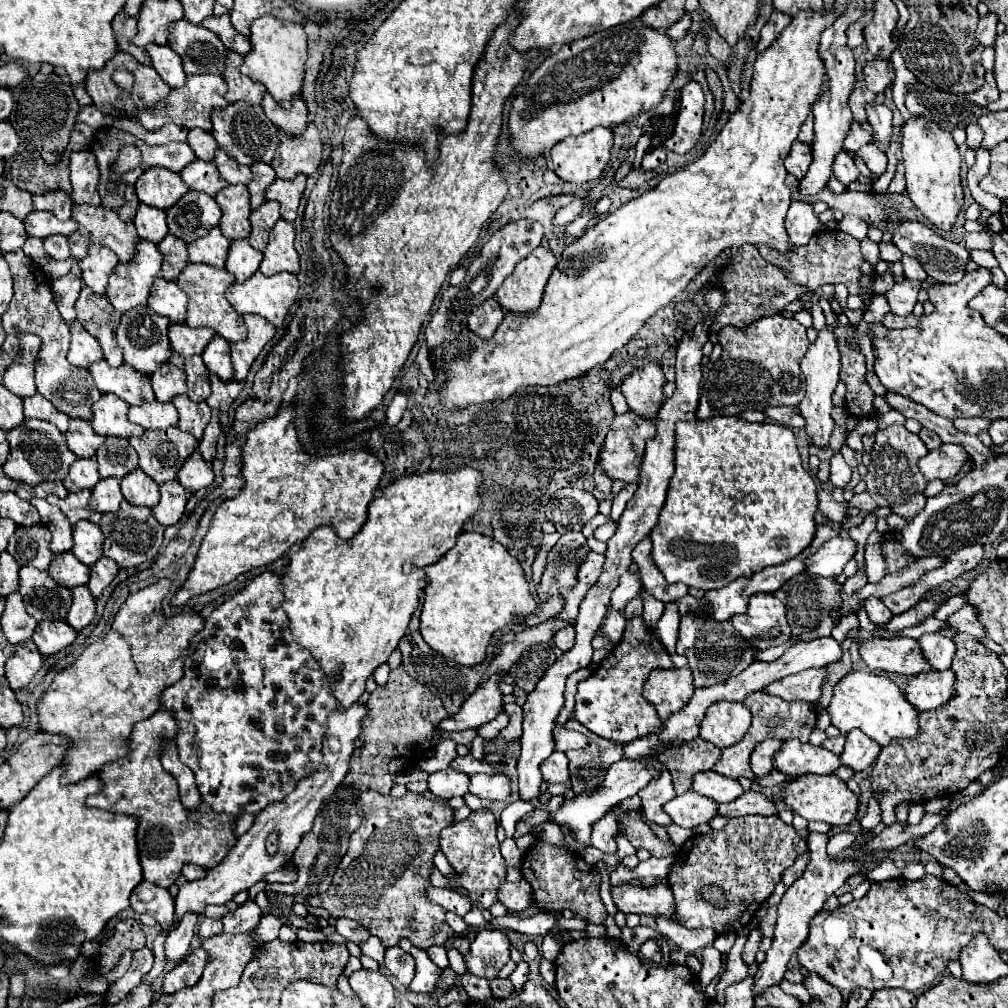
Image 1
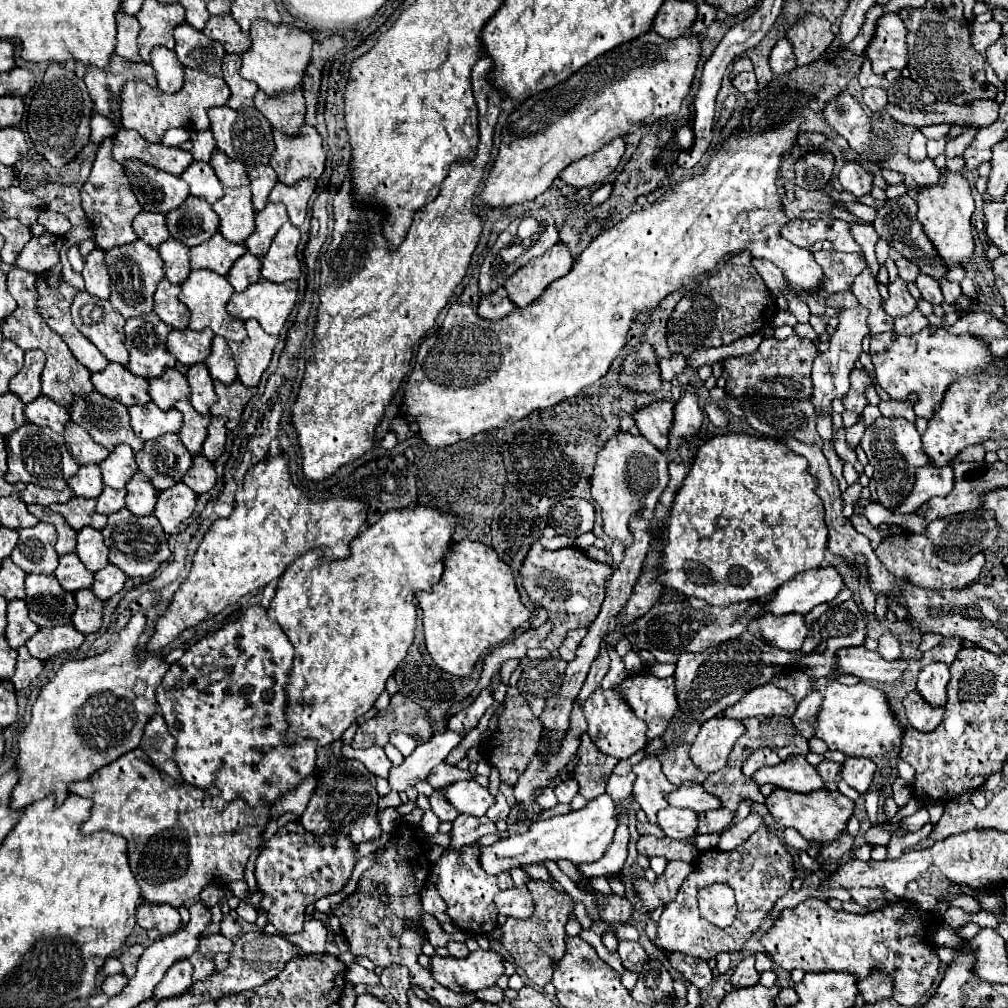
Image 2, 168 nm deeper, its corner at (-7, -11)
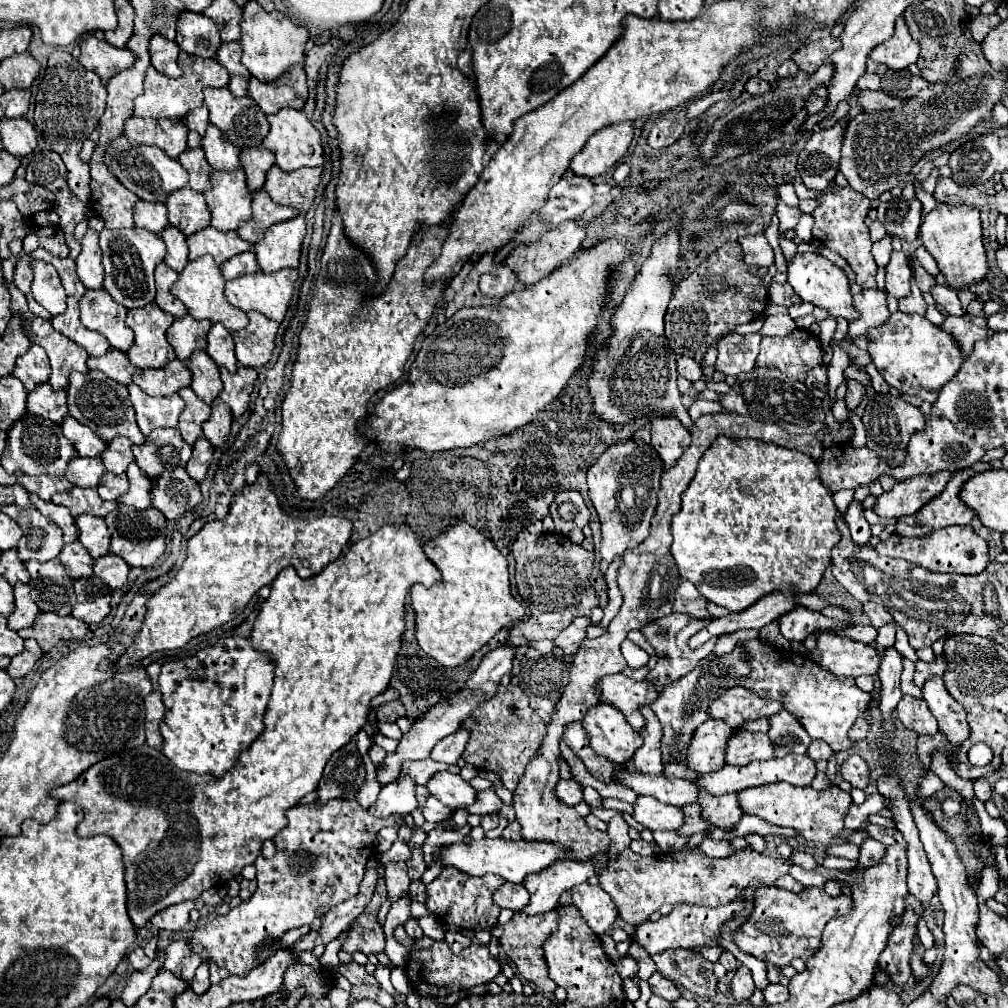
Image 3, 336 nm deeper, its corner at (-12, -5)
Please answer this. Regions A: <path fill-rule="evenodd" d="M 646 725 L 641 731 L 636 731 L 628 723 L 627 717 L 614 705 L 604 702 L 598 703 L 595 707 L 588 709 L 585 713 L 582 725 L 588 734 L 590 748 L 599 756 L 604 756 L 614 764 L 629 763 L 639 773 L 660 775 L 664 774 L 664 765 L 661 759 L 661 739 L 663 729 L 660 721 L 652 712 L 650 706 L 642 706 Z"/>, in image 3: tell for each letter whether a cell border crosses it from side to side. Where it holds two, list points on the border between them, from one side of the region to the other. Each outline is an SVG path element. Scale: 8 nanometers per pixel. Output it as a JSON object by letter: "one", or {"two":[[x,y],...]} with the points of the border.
{"A":{"two":[[640,731],[642,743],[633,753],[630,763]]}}

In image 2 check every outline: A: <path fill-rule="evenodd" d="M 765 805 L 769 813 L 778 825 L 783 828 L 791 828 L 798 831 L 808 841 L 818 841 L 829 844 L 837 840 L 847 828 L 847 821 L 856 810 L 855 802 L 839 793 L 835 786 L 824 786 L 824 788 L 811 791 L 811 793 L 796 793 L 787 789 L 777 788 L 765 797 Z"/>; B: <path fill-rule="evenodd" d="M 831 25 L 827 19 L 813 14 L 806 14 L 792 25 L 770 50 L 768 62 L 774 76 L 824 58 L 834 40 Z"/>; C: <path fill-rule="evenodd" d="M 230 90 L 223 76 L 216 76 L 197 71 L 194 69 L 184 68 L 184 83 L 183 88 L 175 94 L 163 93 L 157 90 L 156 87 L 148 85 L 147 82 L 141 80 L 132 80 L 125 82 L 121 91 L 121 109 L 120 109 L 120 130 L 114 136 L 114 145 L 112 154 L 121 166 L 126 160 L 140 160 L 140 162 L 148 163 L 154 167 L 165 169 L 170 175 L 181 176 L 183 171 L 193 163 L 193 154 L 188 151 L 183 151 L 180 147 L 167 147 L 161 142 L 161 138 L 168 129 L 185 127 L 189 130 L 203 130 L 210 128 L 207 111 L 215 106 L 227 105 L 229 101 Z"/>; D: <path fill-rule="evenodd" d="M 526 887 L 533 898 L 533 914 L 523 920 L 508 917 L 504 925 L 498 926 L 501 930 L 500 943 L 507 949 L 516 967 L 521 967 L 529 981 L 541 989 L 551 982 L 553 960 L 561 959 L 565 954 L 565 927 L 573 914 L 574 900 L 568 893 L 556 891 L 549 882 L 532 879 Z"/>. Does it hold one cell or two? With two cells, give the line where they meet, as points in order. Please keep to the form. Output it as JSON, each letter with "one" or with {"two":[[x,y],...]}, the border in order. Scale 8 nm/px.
{"A":"one","B":{"two":[[785,36],[790,42],[796,65]]},"C":{"two":[[121,127],[136,130],[149,142],[159,142]]},"D":"one"}

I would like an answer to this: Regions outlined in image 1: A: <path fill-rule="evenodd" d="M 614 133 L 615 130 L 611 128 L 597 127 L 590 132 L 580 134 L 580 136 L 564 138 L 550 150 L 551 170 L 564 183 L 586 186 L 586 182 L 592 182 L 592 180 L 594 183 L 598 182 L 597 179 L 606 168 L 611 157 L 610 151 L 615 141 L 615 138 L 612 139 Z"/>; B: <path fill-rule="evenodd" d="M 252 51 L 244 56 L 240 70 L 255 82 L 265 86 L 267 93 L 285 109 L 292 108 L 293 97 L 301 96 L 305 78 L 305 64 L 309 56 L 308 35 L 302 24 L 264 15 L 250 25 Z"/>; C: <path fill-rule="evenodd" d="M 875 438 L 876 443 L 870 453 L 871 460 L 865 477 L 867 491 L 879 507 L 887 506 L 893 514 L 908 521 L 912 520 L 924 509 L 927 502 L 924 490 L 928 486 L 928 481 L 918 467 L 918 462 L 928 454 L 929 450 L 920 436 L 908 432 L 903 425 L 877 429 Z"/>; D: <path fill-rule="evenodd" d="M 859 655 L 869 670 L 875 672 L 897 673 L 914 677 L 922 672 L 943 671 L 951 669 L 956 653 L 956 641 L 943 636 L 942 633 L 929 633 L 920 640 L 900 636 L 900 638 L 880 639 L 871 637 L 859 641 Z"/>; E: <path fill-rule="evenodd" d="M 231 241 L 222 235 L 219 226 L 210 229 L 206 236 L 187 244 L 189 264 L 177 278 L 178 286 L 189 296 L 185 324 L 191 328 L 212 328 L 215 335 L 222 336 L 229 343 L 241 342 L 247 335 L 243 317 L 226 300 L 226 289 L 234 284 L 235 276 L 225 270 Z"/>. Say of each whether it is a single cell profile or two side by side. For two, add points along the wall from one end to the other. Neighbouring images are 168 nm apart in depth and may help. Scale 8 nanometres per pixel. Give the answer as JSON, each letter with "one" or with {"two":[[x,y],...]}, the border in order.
{"A":"one","B":"one","C":"one","D":{"two":[[918,640],[920,651],[933,670]]},"E":{"two":[[189,262],[207,263],[215,267],[224,268]]}}

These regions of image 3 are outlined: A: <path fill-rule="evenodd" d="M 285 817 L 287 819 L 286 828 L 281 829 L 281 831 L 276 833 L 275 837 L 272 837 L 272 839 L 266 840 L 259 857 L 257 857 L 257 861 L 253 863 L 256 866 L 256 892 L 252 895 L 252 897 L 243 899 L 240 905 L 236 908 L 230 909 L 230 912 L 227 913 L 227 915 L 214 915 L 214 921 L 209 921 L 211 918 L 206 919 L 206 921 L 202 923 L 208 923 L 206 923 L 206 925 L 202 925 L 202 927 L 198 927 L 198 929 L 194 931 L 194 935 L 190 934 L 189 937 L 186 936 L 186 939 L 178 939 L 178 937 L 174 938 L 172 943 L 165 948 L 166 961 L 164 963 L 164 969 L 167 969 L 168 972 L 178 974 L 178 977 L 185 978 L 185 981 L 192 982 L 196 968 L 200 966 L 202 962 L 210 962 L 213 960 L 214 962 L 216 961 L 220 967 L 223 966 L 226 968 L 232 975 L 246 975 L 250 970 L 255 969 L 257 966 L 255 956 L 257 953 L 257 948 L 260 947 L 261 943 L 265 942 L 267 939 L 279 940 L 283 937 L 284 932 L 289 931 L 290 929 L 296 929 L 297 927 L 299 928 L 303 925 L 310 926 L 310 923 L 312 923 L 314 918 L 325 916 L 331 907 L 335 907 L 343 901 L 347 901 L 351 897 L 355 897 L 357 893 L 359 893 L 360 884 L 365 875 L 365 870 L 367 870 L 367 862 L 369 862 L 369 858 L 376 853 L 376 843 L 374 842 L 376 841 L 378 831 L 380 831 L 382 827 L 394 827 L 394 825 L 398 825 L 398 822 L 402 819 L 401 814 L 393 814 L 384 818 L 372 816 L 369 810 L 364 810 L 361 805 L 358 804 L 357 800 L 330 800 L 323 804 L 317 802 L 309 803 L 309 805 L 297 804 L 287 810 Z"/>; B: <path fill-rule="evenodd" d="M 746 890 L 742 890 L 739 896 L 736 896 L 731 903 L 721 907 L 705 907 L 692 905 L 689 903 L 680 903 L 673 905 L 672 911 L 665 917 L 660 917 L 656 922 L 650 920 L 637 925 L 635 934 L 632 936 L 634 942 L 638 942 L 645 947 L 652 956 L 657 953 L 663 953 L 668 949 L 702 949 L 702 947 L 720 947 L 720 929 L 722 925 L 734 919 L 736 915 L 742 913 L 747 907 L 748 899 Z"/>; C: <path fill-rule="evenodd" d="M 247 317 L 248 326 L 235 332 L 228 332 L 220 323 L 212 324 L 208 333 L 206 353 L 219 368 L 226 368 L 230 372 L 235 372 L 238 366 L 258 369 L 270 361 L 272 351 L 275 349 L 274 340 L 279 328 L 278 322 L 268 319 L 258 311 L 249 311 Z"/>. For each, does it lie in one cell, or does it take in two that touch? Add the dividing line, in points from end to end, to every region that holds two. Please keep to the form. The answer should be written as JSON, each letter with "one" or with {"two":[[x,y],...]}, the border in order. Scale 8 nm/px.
{"A":{"two":[[189,936],[191,948],[206,960]]},"B":"one","C":{"two":[[231,332],[230,336],[234,343],[234,355],[239,365]]}}

